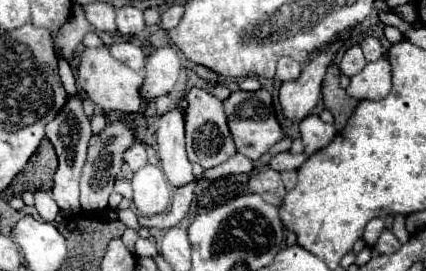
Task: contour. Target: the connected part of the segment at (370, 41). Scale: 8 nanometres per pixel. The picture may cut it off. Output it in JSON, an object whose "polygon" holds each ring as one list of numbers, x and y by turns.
{"polygon":[[374,36,364,38,364,42,362,42,362,50,364,50,364,56,366,56,368,62,376,62,376,60,384,54,384,48,382,48,380,40,374,38]]}

